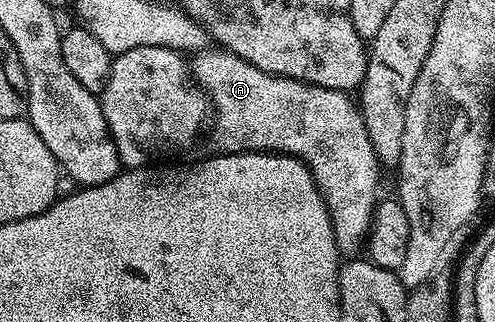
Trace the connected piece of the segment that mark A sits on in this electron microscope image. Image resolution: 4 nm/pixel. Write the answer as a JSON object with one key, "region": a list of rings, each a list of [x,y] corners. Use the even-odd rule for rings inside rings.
{"region":[[[211,46],[200,51],[193,60],[195,83],[207,93],[213,109],[216,149],[228,152],[274,152],[285,156],[298,156],[310,168],[317,182],[319,192],[327,204],[331,215],[331,225],[335,227],[335,241],[340,253],[351,258],[364,247],[367,232],[371,229],[371,219],[375,205],[380,199],[379,171],[381,165],[376,160],[360,105],[346,92],[332,88],[322,88],[316,84],[303,84],[288,76],[274,76],[271,72],[253,66],[237,54],[220,46]]]}

